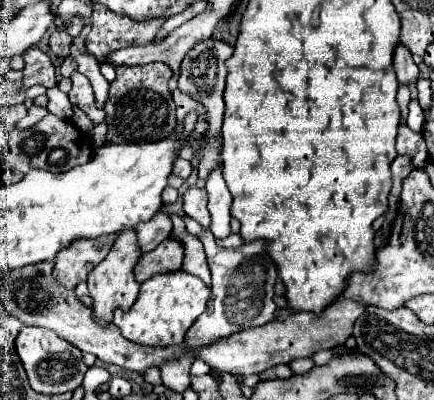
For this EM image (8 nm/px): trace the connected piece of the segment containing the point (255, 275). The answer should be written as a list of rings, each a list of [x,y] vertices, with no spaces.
[[[185,217],[185,225],[191,235],[203,241],[209,269],[213,275],[213,285],[211,285],[213,297],[209,299],[205,313],[187,331],[187,337],[185,337],[187,347],[191,349],[191,347],[209,345],[211,341],[217,341],[231,333],[269,323],[277,309],[277,305],[273,303],[273,285],[279,275],[277,275],[275,261],[267,253],[267,241],[257,239],[251,243],[243,243],[237,249],[225,249],[217,245],[213,235],[203,233],[203,229],[193,219]]]

